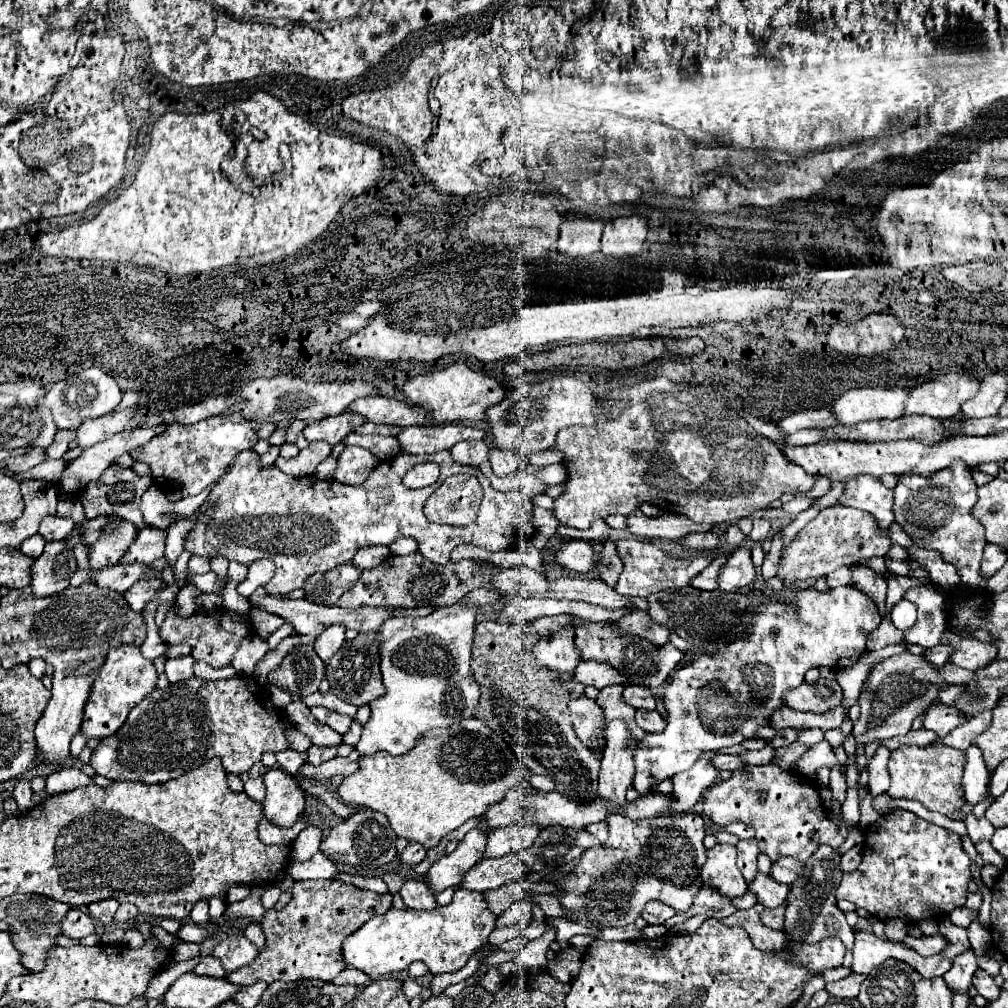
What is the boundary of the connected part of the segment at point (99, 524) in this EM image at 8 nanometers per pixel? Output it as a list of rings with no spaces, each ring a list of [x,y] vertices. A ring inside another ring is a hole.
[[[96,516],[92,520],[84,520],[82,522],[82,528],[70,532],[66,538],[64,538],[64,544],[68,548],[76,548],[78,544],[90,548],[92,544],[98,542],[100,534],[108,528],[108,526],[120,526],[124,522],[124,518],[118,518],[118,516]]]

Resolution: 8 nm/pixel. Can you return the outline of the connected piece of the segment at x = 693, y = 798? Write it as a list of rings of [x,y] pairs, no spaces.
[[[706,752],[700,756],[700,760],[688,770],[672,776],[674,788],[672,796],[676,796],[676,804],[672,806],[672,812],[686,812],[692,810],[692,806],[704,796],[704,792],[718,780],[718,768],[712,764],[712,758],[718,752]]]

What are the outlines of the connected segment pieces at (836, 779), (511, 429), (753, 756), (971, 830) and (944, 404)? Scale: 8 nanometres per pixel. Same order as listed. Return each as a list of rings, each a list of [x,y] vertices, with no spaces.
[[[832,768],[832,770],[830,770],[830,788],[832,788],[834,796],[836,796],[840,802],[844,802],[844,798],[846,798],[846,778],[844,778],[844,774],[840,772],[840,768]]]
[[[558,376],[542,384],[512,390],[506,394],[502,402],[486,410],[492,444],[496,448],[516,448],[524,456],[548,450],[562,428],[594,424],[592,416],[594,404],[596,404],[594,392],[586,384],[570,376]]]
[[[772,747],[764,748],[762,750],[747,750],[744,754],[737,754],[745,763],[750,765],[765,765],[771,762],[775,755],[775,749]]]
[[[970,814],[964,822],[966,822],[966,828],[968,828],[968,836],[974,844],[980,842],[980,840],[990,840],[994,836],[996,828],[992,828],[992,824],[986,818],[976,818],[974,814]]]
[[[946,374],[938,376],[936,380],[930,380],[922,386],[916,386],[908,392],[908,400],[904,406],[904,416],[930,416],[930,418],[952,418],[960,412],[960,404],[972,398],[978,392],[980,380],[976,380],[974,374]]]

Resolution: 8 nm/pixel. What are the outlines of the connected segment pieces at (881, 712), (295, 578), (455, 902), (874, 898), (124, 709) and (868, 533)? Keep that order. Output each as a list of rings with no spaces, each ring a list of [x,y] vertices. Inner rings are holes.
[[[904,652],[872,666],[858,700],[862,714],[854,722],[856,746],[866,746],[870,742],[882,742],[894,736],[904,736],[910,730],[912,720],[918,714],[926,712],[930,704],[938,702],[936,688],[944,684],[946,682],[938,676],[938,668],[928,664],[922,656],[916,658]]]
[[[246,450],[234,456],[234,462],[230,470],[216,480],[212,492],[204,500],[204,504],[192,514],[192,516],[178,516],[174,514],[170,518],[170,524],[190,520],[194,522],[186,542],[184,550],[190,552],[192,556],[206,556],[206,558],[216,558],[224,556],[228,562],[240,562],[244,566],[250,566],[256,558],[270,558],[276,564],[276,574],[268,584],[264,584],[268,594],[288,594],[292,590],[304,588],[304,582],[316,574],[316,572],[328,572],[338,564],[348,564],[352,556],[364,548],[364,546],[390,546],[398,538],[414,538],[418,542],[418,552],[434,562],[434,564],[446,564],[452,548],[456,544],[474,544],[480,546],[488,552],[500,552],[508,550],[510,544],[518,542],[518,532],[526,522],[532,522],[532,498],[520,490],[512,492],[498,492],[490,486],[490,480],[472,466],[462,466],[456,464],[450,456],[450,450],[440,450],[434,454],[422,454],[422,456],[394,456],[390,460],[380,462],[370,476],[364,480],[360,486],[344,486],[336,484],[336,480],[320,480],[318,476],[306,476],[306,478],[292,478],[280,472],[274,464],[272,466],[262,466],[260,458],[254,450]],[[432,460],[440,466],[440,480],[444,482],[446,478],[454,474],[474,474],[478,478],[484,496],[482,496],[482,506],[478,520],[470,526],[444,526],[444,524],[432,524],[422,508],[428,500],[428,496],[436,490],[436,486],[430,488],[420,488],[420,490],[410,490],[402,486],[402,476],[408,472],[408,468]],[[204,506],[210,506],[208,512],[202,512]]]
[[[456,888],[448,906],[438,906],[432,912],[396,910],[390,908],[384,916],[376,916],[364,928],[350,934],[342,944],[342,960],[346,968],[356,968],[370,978],[406,970],[410,962],[424,962],[432,974],[456,972],[478,946],[484,946],[488,934],[496,928],[494,914],[486,908],[480,892]]]
[[[894,810],[886,816],[880,816],[874,824],[866,828],[866,842],[864,842],[864,856],[860,866],[854,872],[848,872],[842,876],[842,882],[836,890],[838,900],[850,900],[858,908],[866,908],[868,914],[880,918],[880,920],[890,920],[890,918],[900,918],[904,922],[920,922],[924,918],[944,918],[950,914],[954,908],[964,906],[968,886],[972,882],[972,872],[970,872],[970,858],[962,850],[960,836],[940,828],[936,824],[930,824],[916,814],[908,810]]]
[[[122,644],[118,648],[110,648],[104,664],[94,672],[94,680],[90,686],[90,696],[84,704],[84,718],[80,726],[80,734],[90,738],[106,738],[116,734],[116,730],[126,722],[130,710],[140,704],[154,688],[156,688],[156,670],[152,660],[146,660],[138,646]]]
[[[830,506],[824,508],[806,528],[798,532],[794,542],[788,546],[780,560],[778,578],[782,580],[808,580],[820,578],[834,572],[840,566],[854,566],[860,560],[870,560],[874,556],[886,556],[892,548],[890,530],[878,528],[878,522],[872,514],[848,508],[848,506]]]

